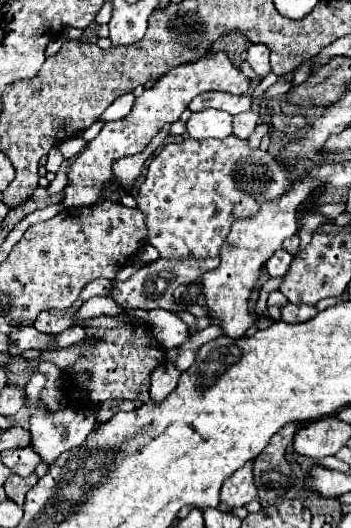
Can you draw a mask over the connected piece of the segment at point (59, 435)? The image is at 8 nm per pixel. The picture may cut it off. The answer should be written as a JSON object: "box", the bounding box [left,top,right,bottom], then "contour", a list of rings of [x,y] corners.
{"box":[26,374,98,464],"contour":[[[34,374],[28,384],[26,384],[26,394],[28,394],[28,412],[30,412],[30,434],[32,434],[32,446],[34,450],[40,454],[40,458],[46,462],[46,464],[52,464],[62,452],[82,444],[88,434],[96,428],[98,420],[94,416],[94,410],[92,408],[86,408],[86,410],[66,410],[66,412],[58,412],[58,414],[48,414],[42,406],[40,406],[40,392],[46,384],[46,376],[44,374]]]}

